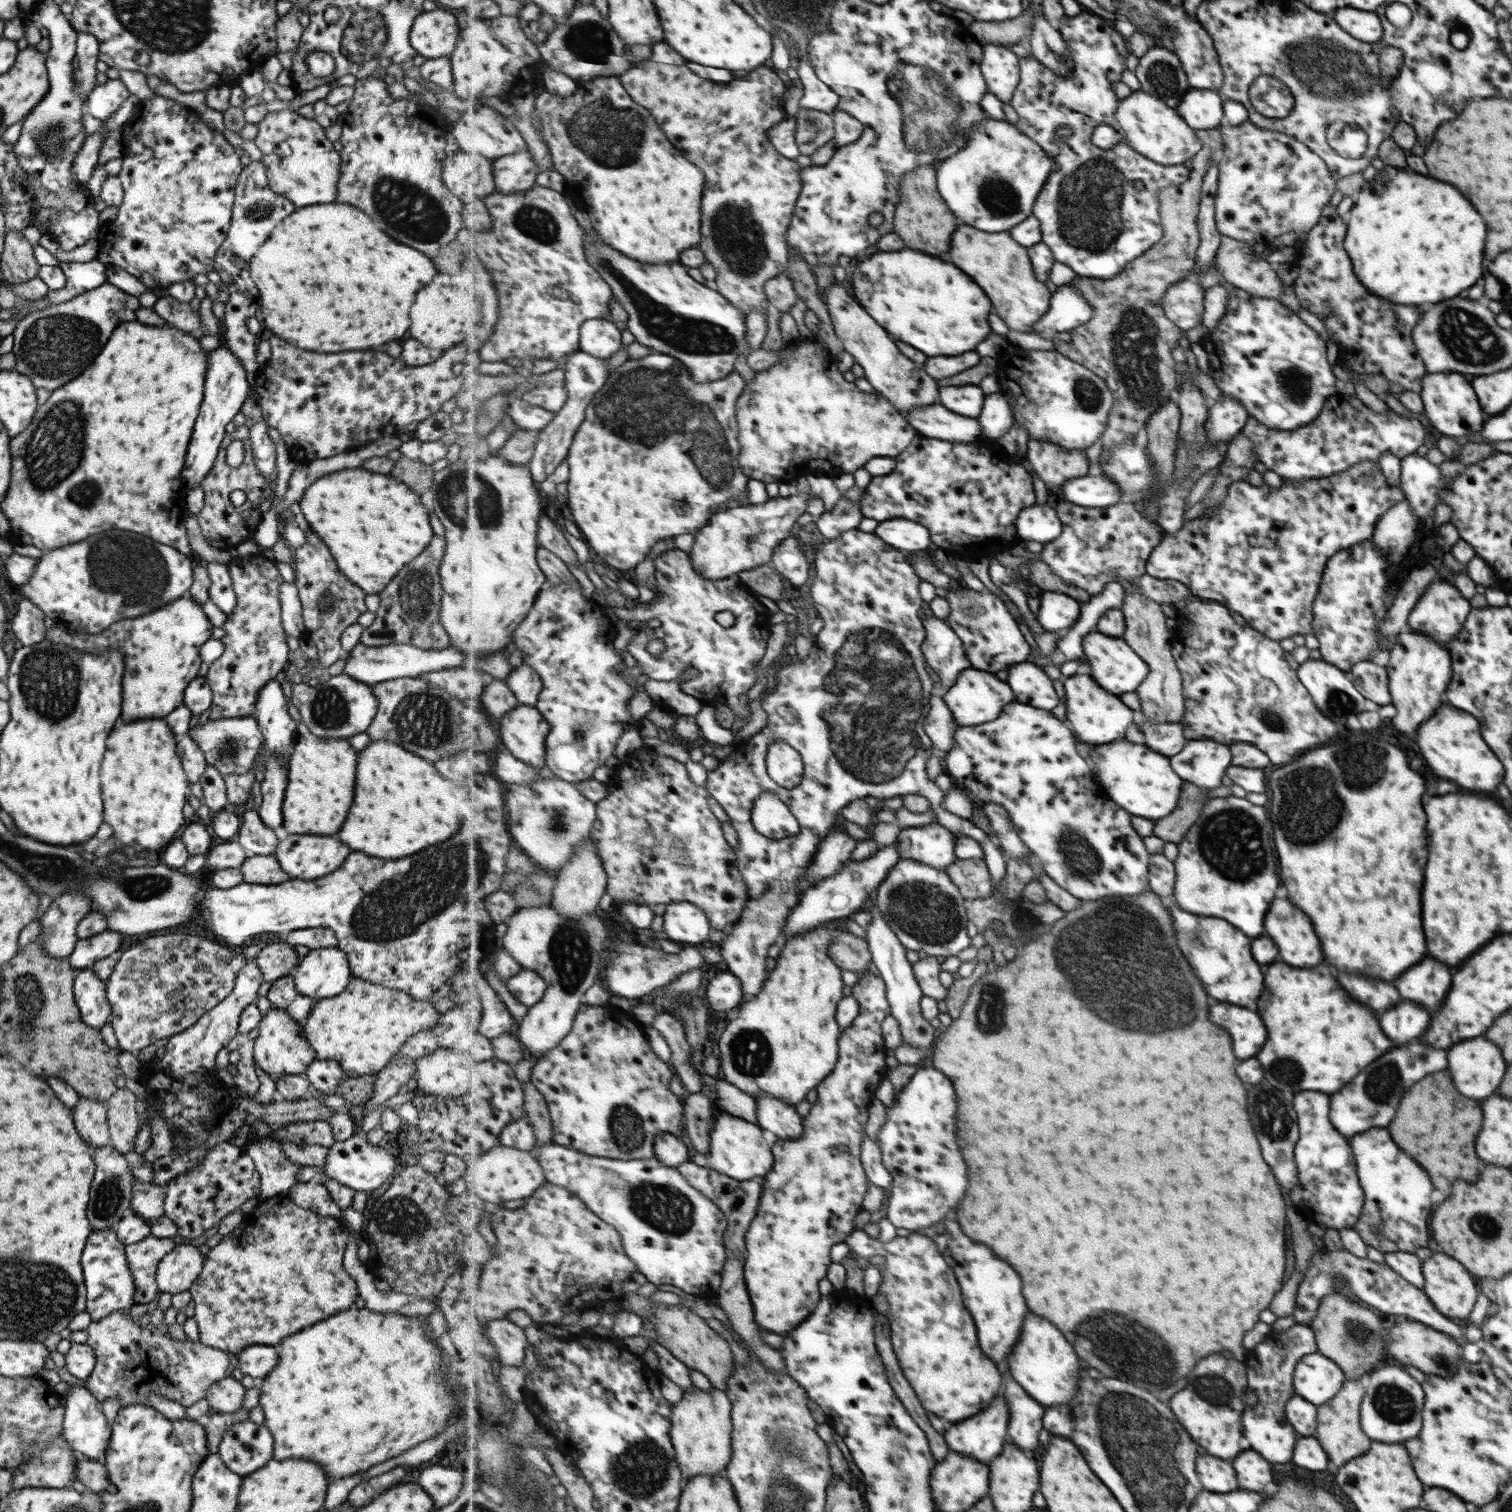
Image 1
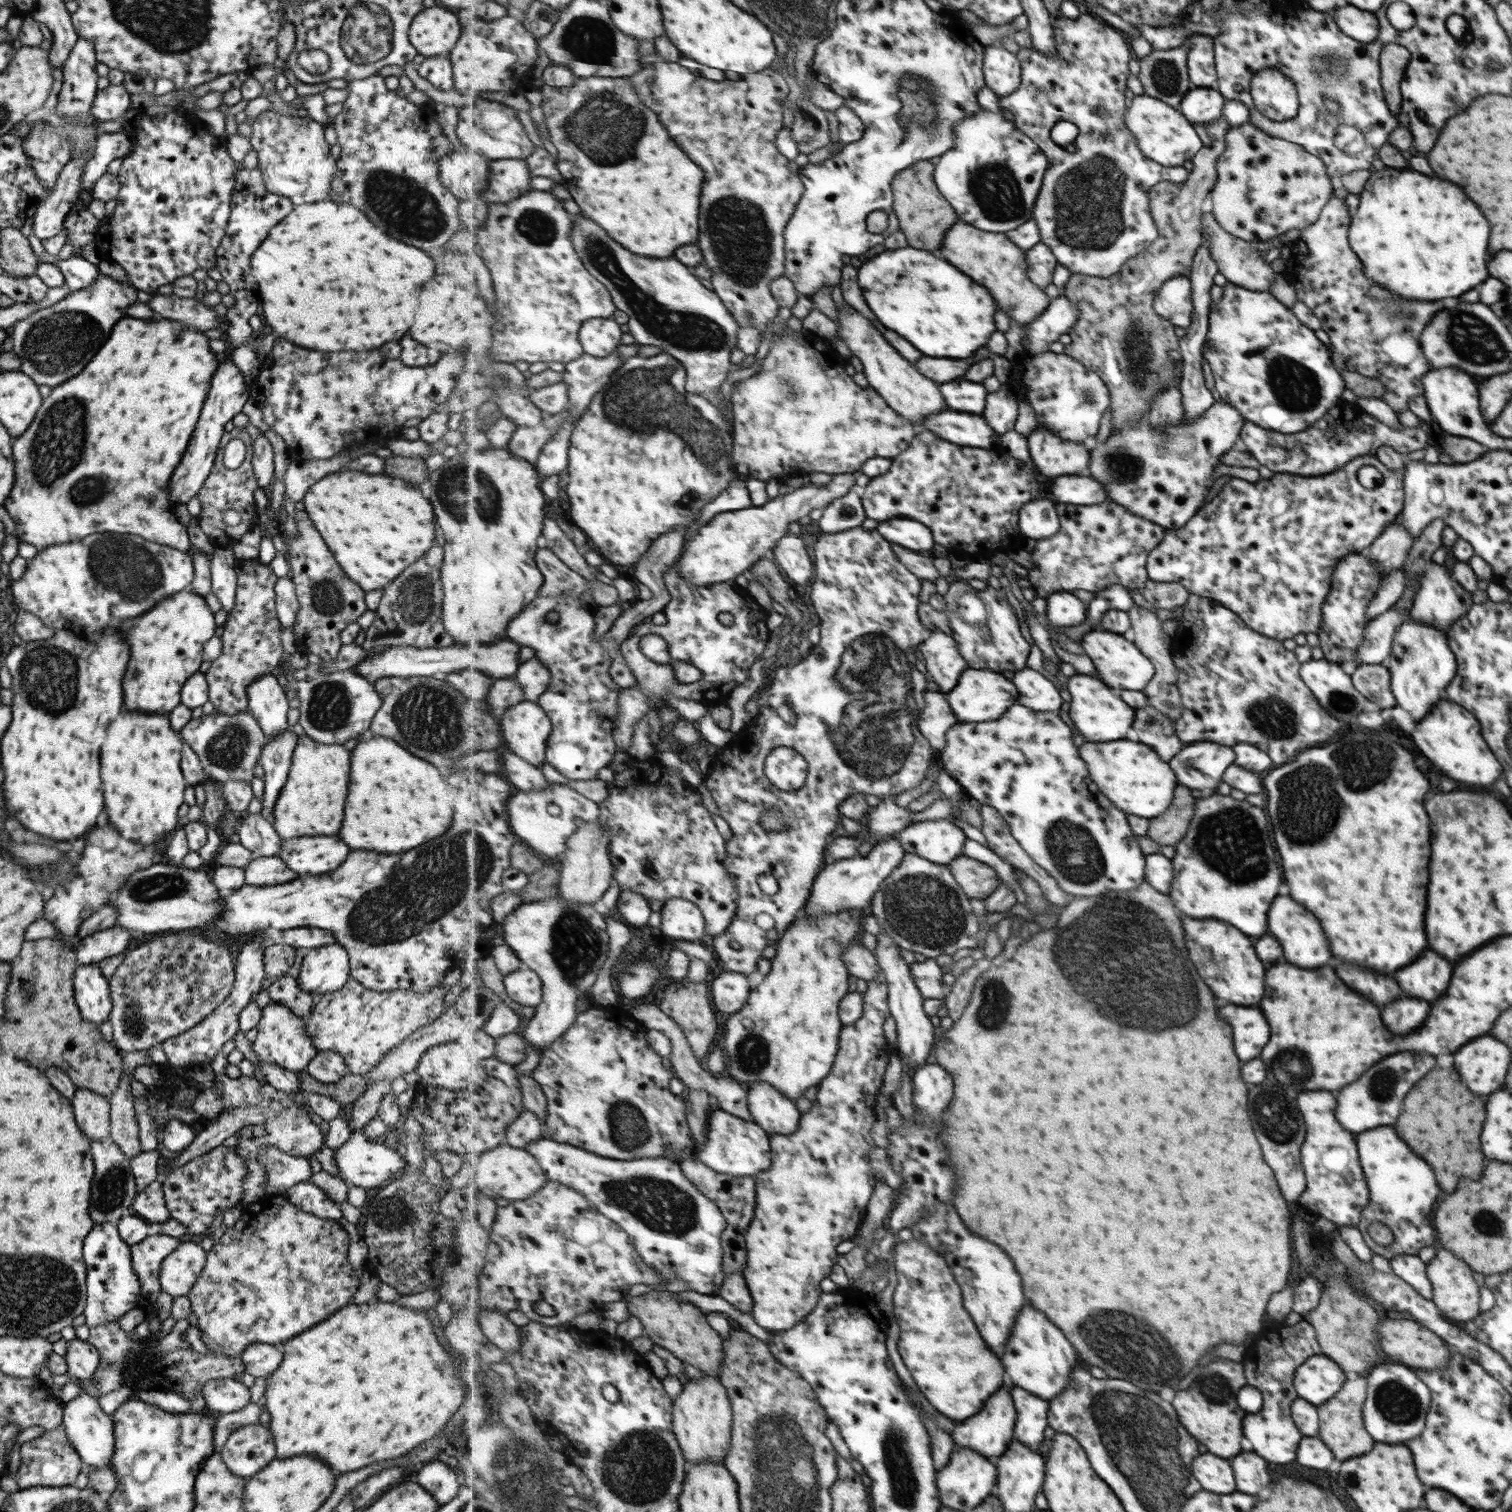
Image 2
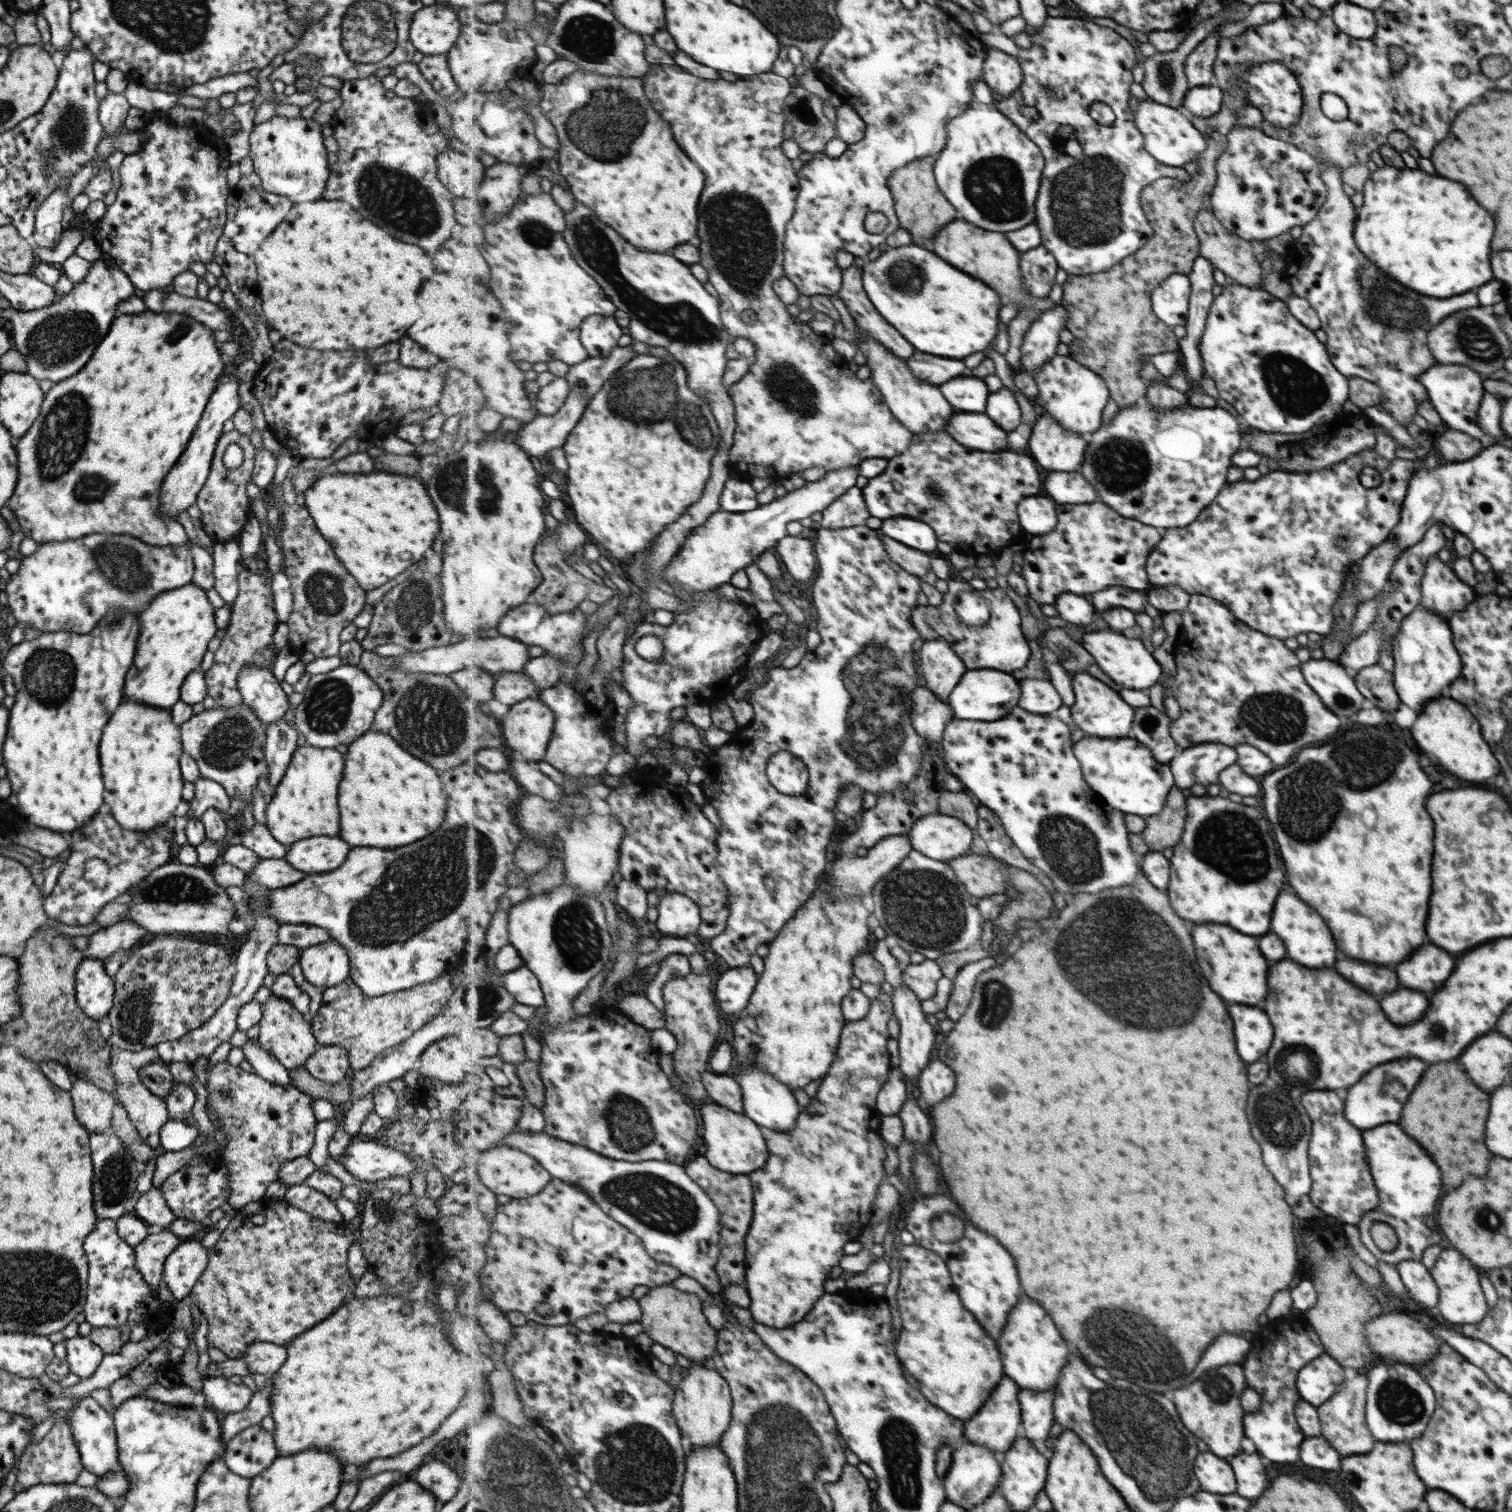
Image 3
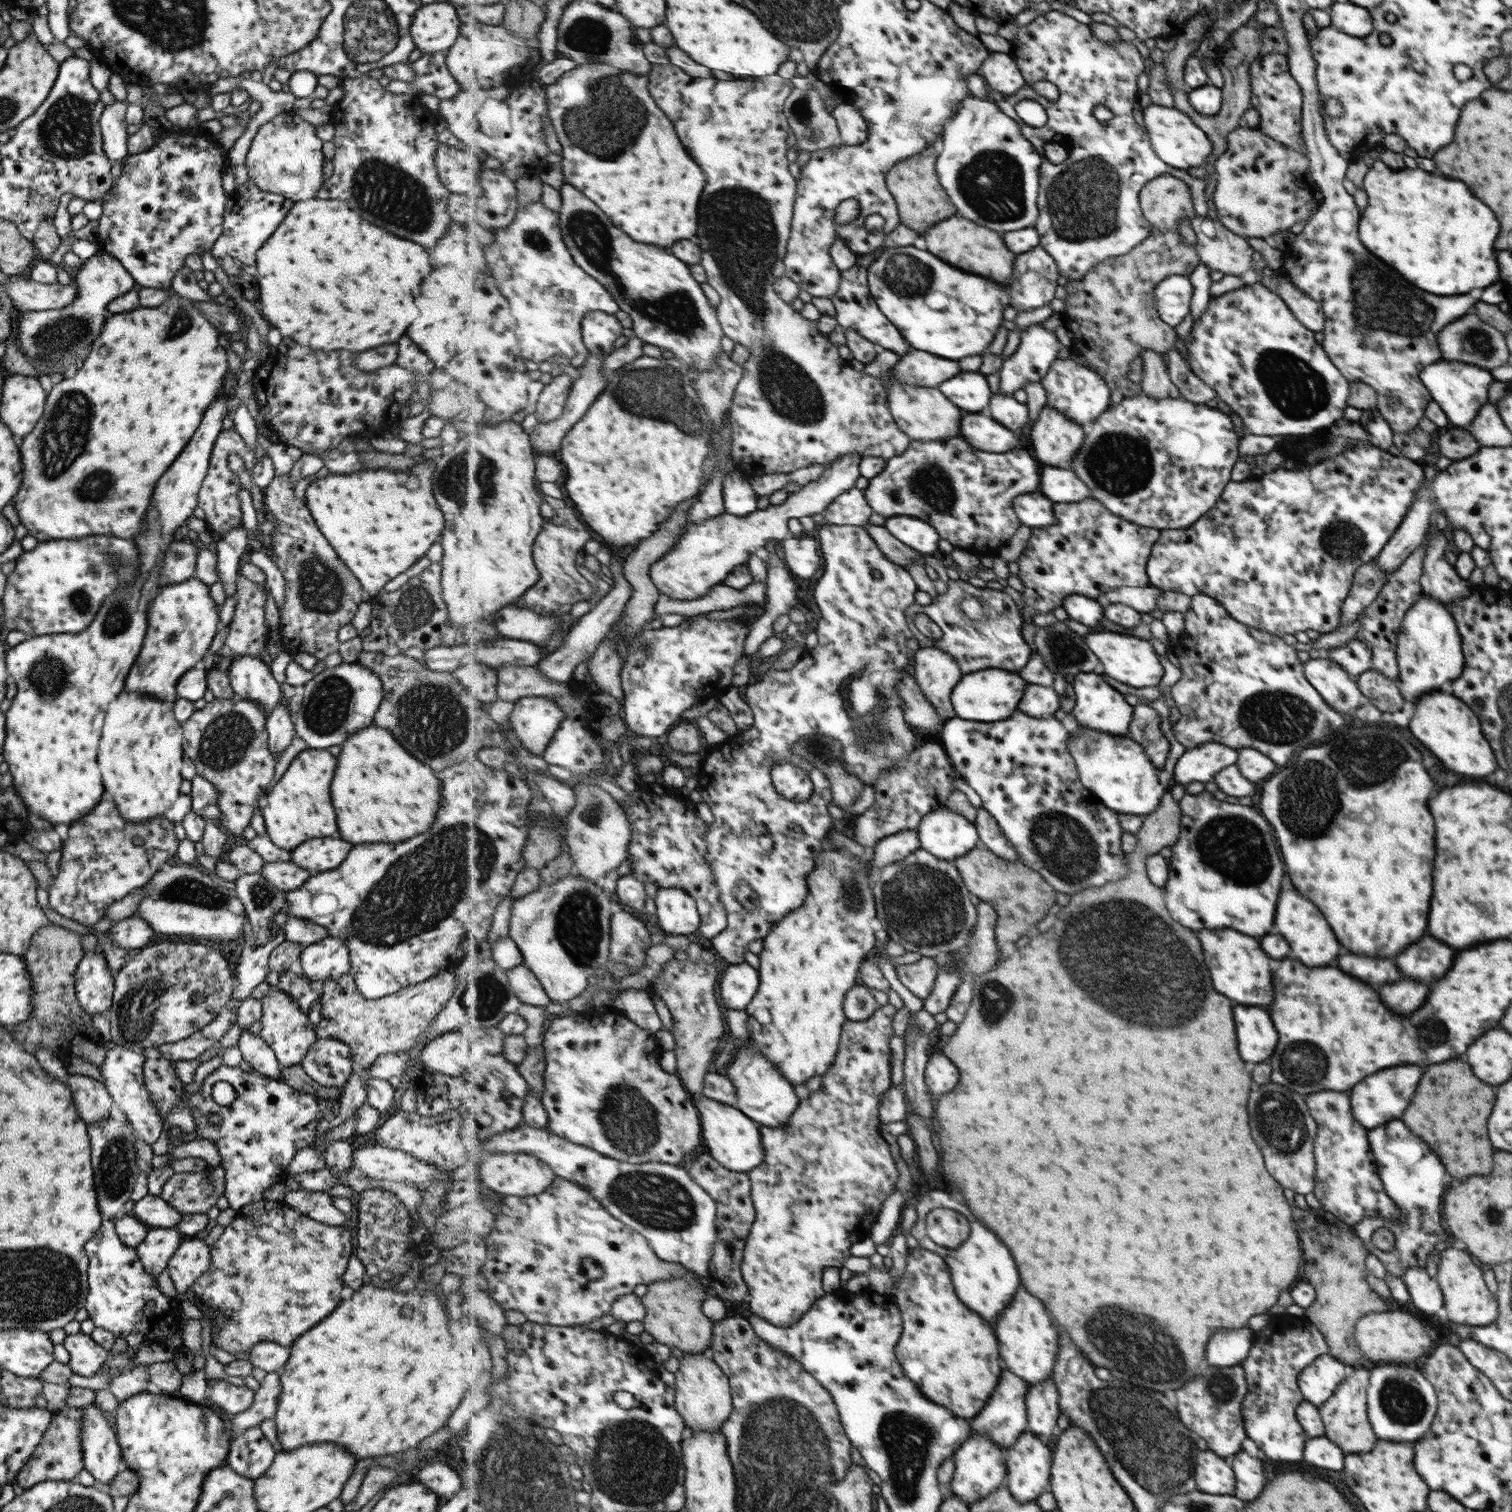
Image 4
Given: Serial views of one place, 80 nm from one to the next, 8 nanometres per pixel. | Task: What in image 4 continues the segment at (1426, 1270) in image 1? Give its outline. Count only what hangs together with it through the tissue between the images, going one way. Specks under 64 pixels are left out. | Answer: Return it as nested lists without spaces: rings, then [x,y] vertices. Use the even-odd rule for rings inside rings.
[[[1448,1247],[1440,1252],[1440,1262],[1435,1277],[1443,1297],[1441,1317],[1459,1324],[1459,1326],[1487,1326],[1499,1317],[1498,1302],[1487,1290],[1481,1270],[1471,1262],[1469,1254]]]

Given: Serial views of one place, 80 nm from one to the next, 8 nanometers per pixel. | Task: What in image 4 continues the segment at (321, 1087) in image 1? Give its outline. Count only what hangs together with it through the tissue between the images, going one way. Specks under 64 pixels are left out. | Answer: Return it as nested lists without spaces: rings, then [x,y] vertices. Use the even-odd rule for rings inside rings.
[[[331,1037],[316,1038],[300,1065],[311,1080],[325,1087],[342,1088],[355,1069],[350,1048]]]

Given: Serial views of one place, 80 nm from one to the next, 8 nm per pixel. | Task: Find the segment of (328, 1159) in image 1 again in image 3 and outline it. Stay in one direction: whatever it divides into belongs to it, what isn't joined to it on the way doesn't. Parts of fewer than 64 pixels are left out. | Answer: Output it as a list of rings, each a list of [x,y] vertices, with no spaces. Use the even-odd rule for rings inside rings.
[[[357,1136],[351,1137],[339,1162],[353,1178],[370,1183],[393,1176],[410,1177],[415,1172],[407,1154]]]

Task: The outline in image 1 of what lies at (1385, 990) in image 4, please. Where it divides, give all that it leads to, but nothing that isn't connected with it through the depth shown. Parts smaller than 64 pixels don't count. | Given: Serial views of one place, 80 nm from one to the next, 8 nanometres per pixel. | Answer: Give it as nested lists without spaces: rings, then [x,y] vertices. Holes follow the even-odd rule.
[[[1403,1002],[1403,1006],[1395,1006],[1395,1010],[1387,1010],[1381,1014],[1379,1022],[1383,1022],[1383,1034],[1391,1038],[1395,1044],[1405,1044],[1423,1034],[1427,1028],[1427,1012],[1413,1004]]]

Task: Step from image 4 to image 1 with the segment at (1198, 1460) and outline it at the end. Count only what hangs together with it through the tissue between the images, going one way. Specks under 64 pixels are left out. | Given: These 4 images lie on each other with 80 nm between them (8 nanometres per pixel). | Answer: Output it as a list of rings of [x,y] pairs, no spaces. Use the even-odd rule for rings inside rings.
[[[1199,1456],[1195,1460],[1194,1472],[1201,1486],[1209,1492],[1231,1492],[1237,1490],[1237,1480],[1233,1468],[1213,1456]]]

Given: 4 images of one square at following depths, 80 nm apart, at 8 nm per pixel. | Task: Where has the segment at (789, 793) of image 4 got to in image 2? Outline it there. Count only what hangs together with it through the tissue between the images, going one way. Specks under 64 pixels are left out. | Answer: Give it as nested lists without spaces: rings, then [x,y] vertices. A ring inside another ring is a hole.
[[[780,746],[766,759],[766,776],[777,789],[785,792],[803,788],[808,777],[808,763],[794,748]]]

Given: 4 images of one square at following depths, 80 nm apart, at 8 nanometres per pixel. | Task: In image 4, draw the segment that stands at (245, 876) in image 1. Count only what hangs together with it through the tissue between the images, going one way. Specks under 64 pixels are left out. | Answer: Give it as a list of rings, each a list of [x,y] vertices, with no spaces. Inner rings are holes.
[[[291,861],[265,862],[259,872],[275,888],[283,892],[299,888],[311,875],[311,872],[299,868],[299,866]]]

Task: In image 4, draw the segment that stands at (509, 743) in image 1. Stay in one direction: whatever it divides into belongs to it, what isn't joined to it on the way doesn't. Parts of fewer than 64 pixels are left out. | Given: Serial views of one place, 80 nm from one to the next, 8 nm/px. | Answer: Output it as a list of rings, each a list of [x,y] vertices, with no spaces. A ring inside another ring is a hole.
[[[530,696],[516,702],[508,722],[523,747],[541,758],[565,719],[566,712],[553,699]]]

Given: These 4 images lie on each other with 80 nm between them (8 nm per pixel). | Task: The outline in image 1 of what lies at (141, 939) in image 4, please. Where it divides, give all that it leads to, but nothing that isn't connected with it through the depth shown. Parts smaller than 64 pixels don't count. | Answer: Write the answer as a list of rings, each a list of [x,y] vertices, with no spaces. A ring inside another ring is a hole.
[[[106,929],[99,934],[77,939],[67,964],[74,972],[89,969],[95,962],[119,950],[123,935]]]

